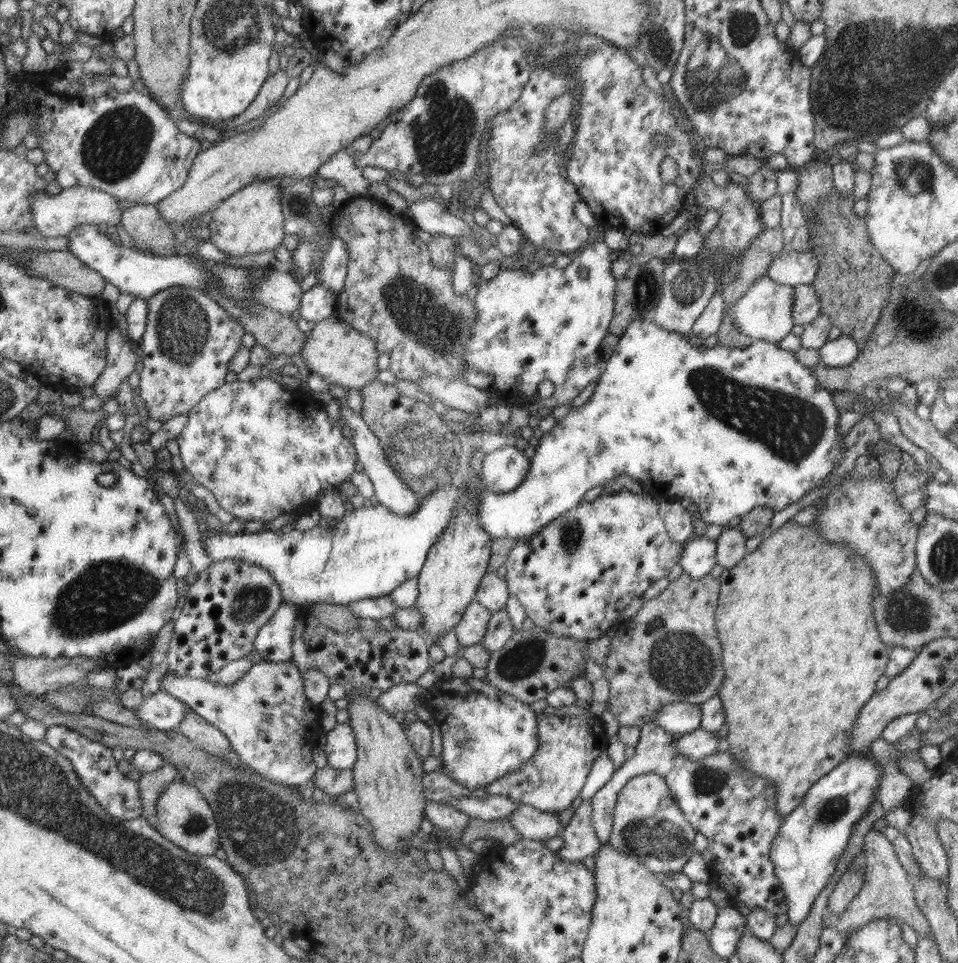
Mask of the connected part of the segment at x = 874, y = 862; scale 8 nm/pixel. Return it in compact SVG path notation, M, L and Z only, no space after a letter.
M872 829L865 836L864 856L866 861L863 885L859 893L851 900L849 907L837 918L832 919L832 927L838 932L854 931L874 919L892 918L902 924L911 926L918 937L933 938L931 926L918 905L915 903L913 884L907 877L907 872L898 860L893 844L882 831Z

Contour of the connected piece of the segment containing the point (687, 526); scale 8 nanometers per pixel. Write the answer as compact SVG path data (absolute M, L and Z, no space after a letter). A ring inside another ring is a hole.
M679 498L675 500L658 500L659 515L664 521L669 537L677 543L684 544L695 536L694 524L690 515L692 510L685 509Z

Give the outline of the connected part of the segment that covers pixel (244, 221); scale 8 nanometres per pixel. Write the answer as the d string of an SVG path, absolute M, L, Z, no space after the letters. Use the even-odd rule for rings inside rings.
M269 179L254 181L226 198L212 210L212 221L208 227L210 241L221 252L232 257L244 257L276 250L283 242L284 220L283 207L280 202L280 187Z

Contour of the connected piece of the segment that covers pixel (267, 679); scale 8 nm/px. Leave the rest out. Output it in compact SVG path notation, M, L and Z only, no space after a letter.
M262 659L260 663L252 664L250 671L238 682L228 686L208 682L206 679L182 677L168 671L161 680L161 690L186 703L195 714L216 726L224 737L228 737L232 751L239 756L244 766L265 779L299 787L301 784L307 784L315 775L318 768L313 752L325 734L321 725L321 708L306 699L304 679L292 660L268 662Z

